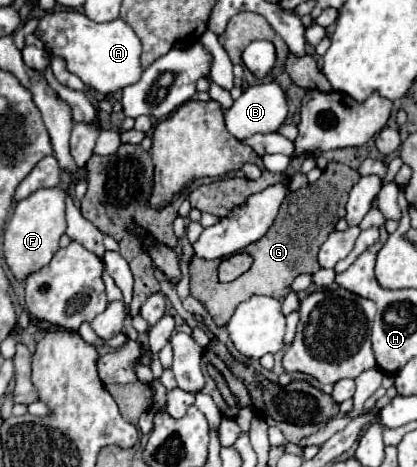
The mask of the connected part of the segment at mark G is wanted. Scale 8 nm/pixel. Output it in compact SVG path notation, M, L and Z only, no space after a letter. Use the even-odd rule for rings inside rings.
M329 162L327 170L315 184L309 184L297 192L289 192L267 234L245 248L245 252L253 256L251 268L233 282L223 284L217 280L217 260L201 260L199 256L193 256L189 262L189 290L207 308L217 326L225 326L231 320L235 308L249 296L265 294L281 300L291 292L291 282L299 274L315 274L319 270L317 250L325 242L325 236L335 230L337 220L345 216L347 196L359 178L361 176L357 170Z

